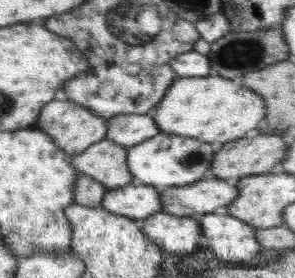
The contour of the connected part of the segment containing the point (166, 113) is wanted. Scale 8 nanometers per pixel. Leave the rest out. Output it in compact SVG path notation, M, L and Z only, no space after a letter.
M179 77L158 103L159 107L151 117L162 133L198 138L220 146L245 137L265 118L265 100L259 93L243 86L241 78Z

